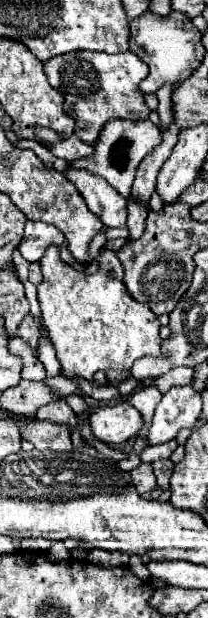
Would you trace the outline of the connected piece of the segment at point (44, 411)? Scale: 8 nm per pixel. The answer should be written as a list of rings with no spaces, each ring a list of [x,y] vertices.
[[[58,399],[54,403],[44,405],[38,413],[36,413],[38,421],[50,421],[50,423],[64,423],[70,427],[70,433],[76,431],[78,427],[78,419],[74,415],[74,411],[68,407],[68,403],[64,399]]]

